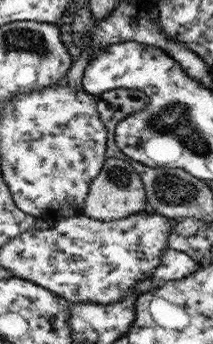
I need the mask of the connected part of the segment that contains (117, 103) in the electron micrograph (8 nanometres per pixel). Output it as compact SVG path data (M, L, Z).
M119 88L101 92L97 95L97 99L101 119L103 119L104 125L109 130L108 159L115 157L125 161L132 161L119 150L117 143L112 140L112 132L116 130L119 122L129 118L132 113L137 113L145 108L150 102L150 97L141 90Z

